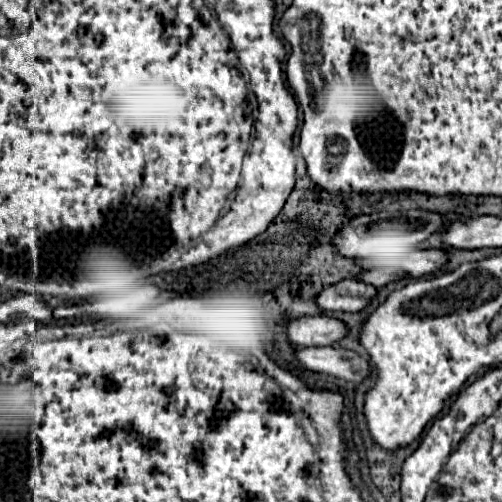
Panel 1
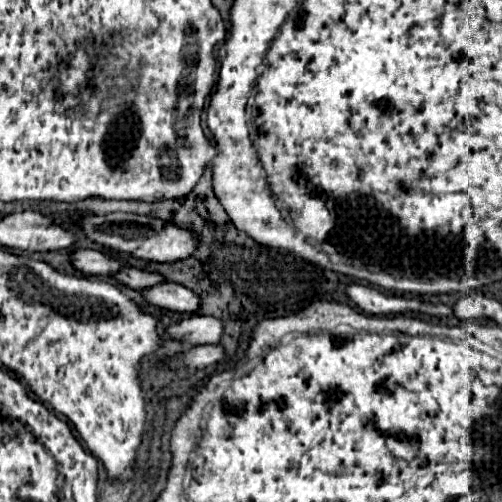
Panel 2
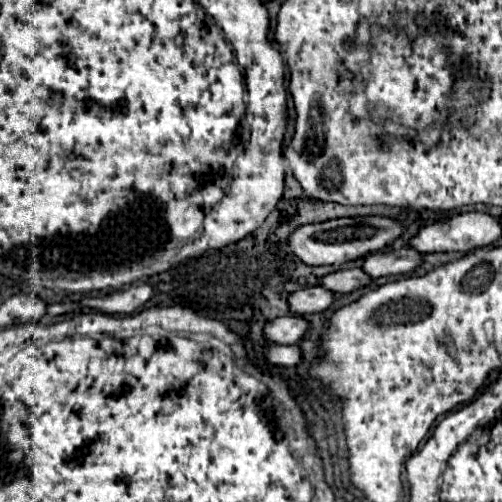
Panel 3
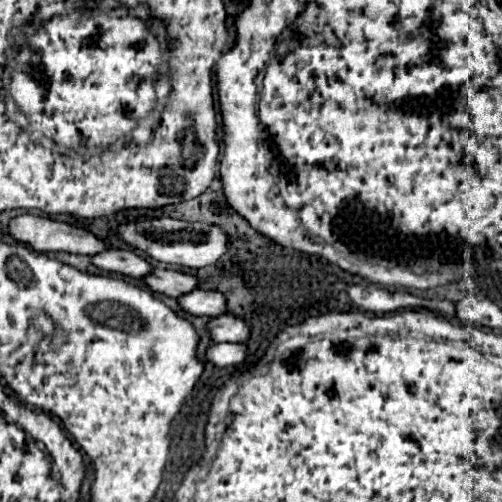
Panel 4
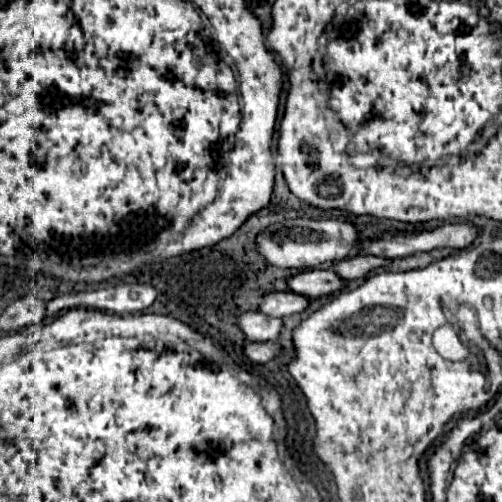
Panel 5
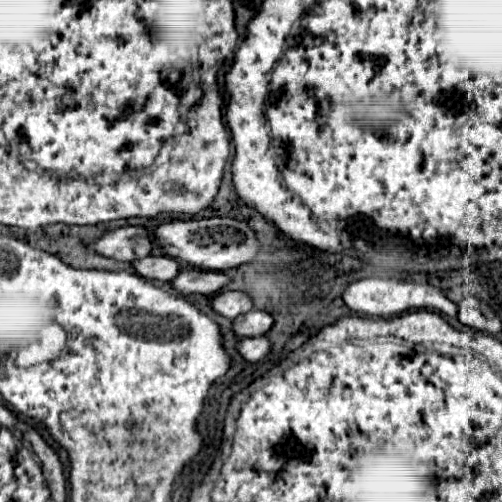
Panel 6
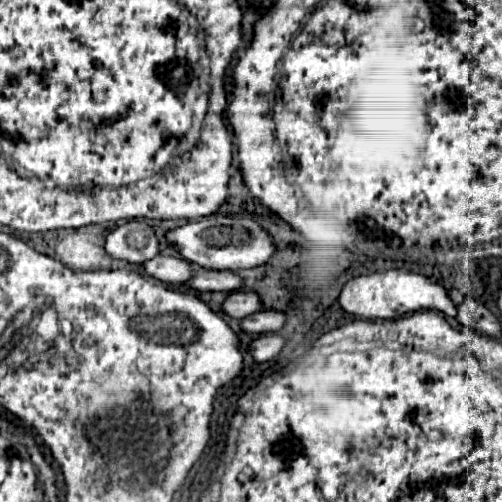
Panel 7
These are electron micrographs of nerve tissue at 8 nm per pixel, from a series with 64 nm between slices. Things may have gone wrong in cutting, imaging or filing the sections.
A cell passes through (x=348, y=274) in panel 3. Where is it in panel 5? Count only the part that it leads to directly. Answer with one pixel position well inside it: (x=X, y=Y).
(x=314, y=283)

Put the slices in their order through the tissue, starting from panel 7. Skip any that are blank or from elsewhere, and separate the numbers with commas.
7, 6, 5, 4, 3, 2, 1

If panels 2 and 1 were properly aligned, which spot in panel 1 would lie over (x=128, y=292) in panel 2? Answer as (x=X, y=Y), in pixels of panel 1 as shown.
(x=373, y=292)

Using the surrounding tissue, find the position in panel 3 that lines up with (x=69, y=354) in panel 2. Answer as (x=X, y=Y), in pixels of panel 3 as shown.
(x=432, y=354)

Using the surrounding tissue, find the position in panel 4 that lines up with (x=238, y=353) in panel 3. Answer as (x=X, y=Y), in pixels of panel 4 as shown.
(x=263, y=353)

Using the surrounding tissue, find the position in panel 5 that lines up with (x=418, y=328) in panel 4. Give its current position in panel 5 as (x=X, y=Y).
(x=83, y=328)

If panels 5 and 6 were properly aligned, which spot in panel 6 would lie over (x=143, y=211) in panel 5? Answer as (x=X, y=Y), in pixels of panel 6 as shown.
(x=358, y=211)

